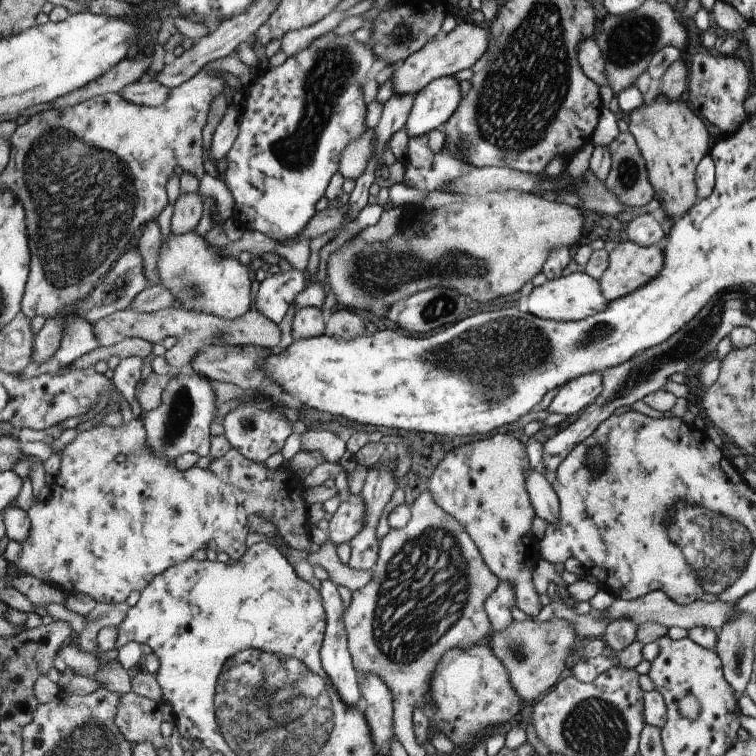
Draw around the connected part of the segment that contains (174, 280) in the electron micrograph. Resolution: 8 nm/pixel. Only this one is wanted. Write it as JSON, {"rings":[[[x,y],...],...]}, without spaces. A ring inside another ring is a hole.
{"rings":[[[191,230],[183,236],[171,234],[161,246],[159,258],[161,286],[167,286],[181,302],[183,310],[203,312],[219,316],[223,320],[239,320],[253,310],[253,280],[247,264],[241,264],[237,256],[225,256],[221,248],[209,246],[207,238]]]}

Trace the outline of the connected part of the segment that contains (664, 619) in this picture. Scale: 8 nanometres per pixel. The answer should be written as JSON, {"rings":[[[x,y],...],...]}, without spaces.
{"rings":[[[655,590],[655,592],[649,592],[641,598],[637,598],[635,602],[615,600],[615,604],[611,608],[607,608],[607,616],[609,616],[609,622],[613,622],[613,620],[633,620],[637,626],[657,622],[659,626],[665,626],[675,634],[687,634],[691,628],[713,628],[719,634],[721,626],[733,616],[733,604],[725,604],[725,602],[709,604],[709,602],[697,600],[697,602],[691,602],[687,606],[679,606],[673,600],[669,600],[663,590]]]}

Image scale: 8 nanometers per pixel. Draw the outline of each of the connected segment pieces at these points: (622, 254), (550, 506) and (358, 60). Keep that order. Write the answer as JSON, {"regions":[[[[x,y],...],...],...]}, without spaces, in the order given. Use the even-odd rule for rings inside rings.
{"regions":[[[[619,240],[617,248],[609,254],[609,268],[605,270],[605,274],[601,276],[599,280],[599,286],[601,286],[601,292],[605,294],[605,298],[609,302],[613,300],[619,300],[623,296],[629,296],[637,290],[641,290],[645,284],[649,284],[653,278],[657,278],[661,274],[665,266],[665,252],[659,248],[659,246],[647,246],[647,248],[641,248],[637,246],[635,242],[623,242]]],[[[529,470],[527,480],[525,480],[525,490],[527,490],[531,506],[535,510],[535,518],[555,526],[559,522],[559,498],[557,498],[553,486],[547,484],[543,474]]],[[[329,32],[297,56],[287,56],[283,66],[259,72],[257,82],[243,90],[247,104],[241,114],[241,134],[227,156],[225,170],[225,184],[235,198],[235,222],[243,224],[245,230],[269,234],[281,244],[297,242],[305,234],[305,228],[317,216],[317,202],[325,196],[335,172],[341,170],[345,150],[369,132],[365,126],[369,102],[363,80],[369,76],[375,60],[375,48],[363,46],[353,34],[339,36]]]]}

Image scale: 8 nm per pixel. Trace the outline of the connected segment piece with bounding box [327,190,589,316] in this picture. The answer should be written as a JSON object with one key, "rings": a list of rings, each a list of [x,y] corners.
{"rings":[[[509,190],[509,192],[501,192],[501,194],[485,194],[485,196],[477,196],[477,198],[465,198],[463,202],[453,202],[453,204],[447,204],[447,206],[439,206],[439,208],[431,208],[425,218],[423,218],[423,230],[425,234],[421,238],[415,238],[415,236],[405,236],[399,228],[399,234],[395,238],[391,238],[389,242],[377,242],[373,244],[371,240],[365,240],[365,236],[357,236],[355,242],[347,242],[341,250],[333,252],[329,256],[329,264],[327,264],[327,286],[329,290],[333,288],[333,292],[337,294],[339,302],[349,306],[349,310],[357,310],[357,312],[365,312],[369,310],[371,314],[375,316],[383,316],[387,312],[387,308],[391,308],[397,300],[407,300],[409,296],[417,294],[417,292],[423,292],[423,290],[429,290],[429,288],[437,288],[437,286],[447,286],[447,288],[455,288],[459,290],[463,296],[469,296],[471,300],[479,300],[479,302],[487,302],[487,300],[493,300],[493,298],[499,298],[499,296],[509,296],[509,294],[515,294],[517,290],[521,290],[521,286],[531,280],[535,274],[541,272],[541,268],[545,266],[545,260],[549,258],[549,254],[557,248],[569,248],[577,242],[585,242],[589,236],[583,230],[583,216],[579,212],[579,208],[571,206],[571,204],[563,204],[563,202],[557,202],[555,198],[551,196],[539,196],[539,194],[523,194],[523,192],[515,192],[515,190]]]}

